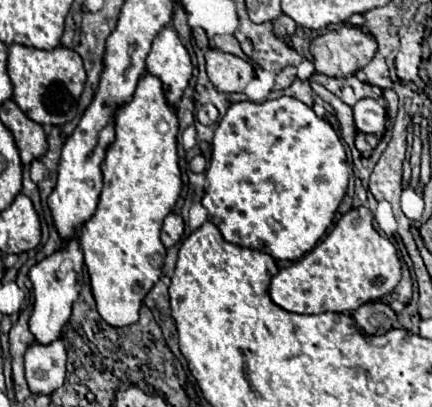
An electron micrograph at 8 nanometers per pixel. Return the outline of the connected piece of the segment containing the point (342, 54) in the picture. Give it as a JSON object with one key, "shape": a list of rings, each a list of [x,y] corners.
{"shape":[[[339,26],[311,42],[313,64],[319,74],[347,78],[367,66],[377,52],[375,40],[361,28]]]}

